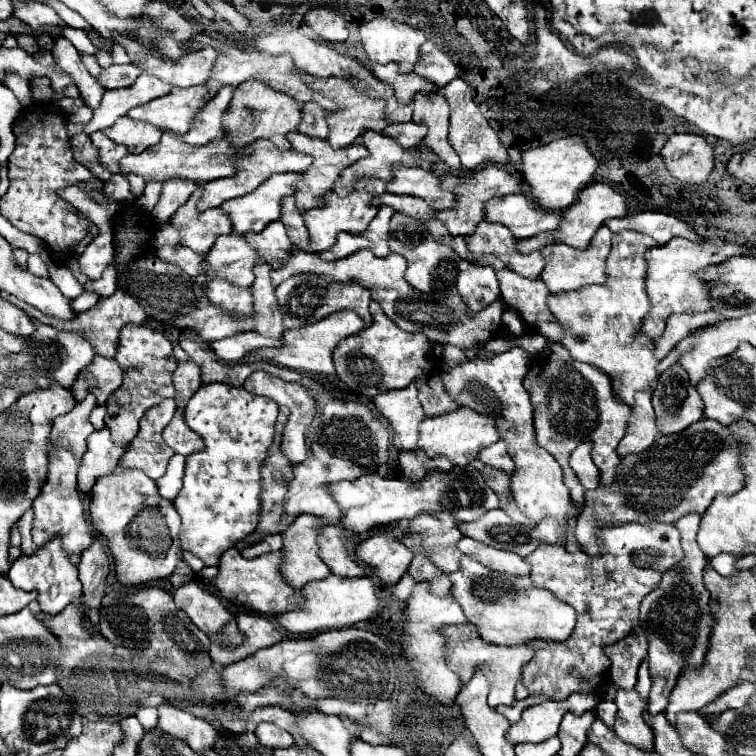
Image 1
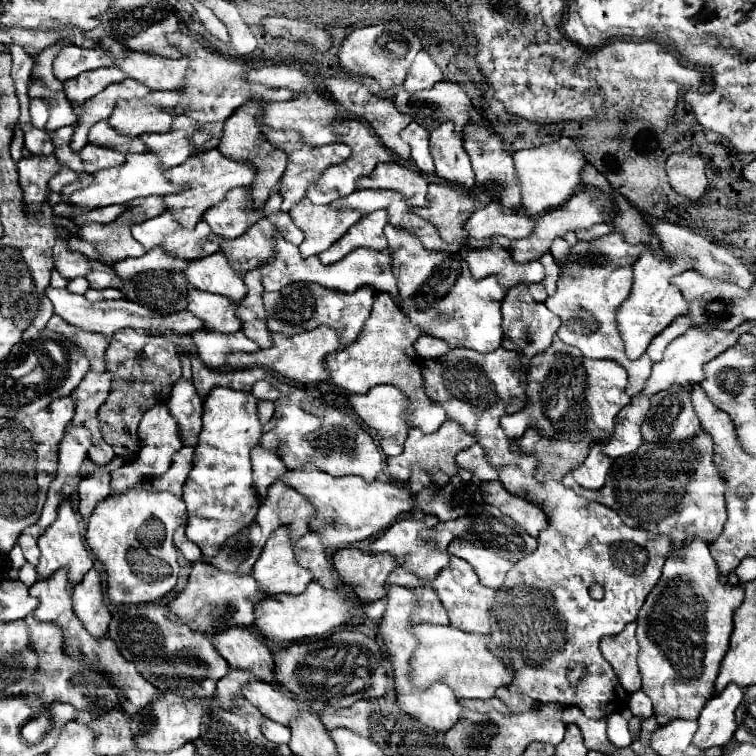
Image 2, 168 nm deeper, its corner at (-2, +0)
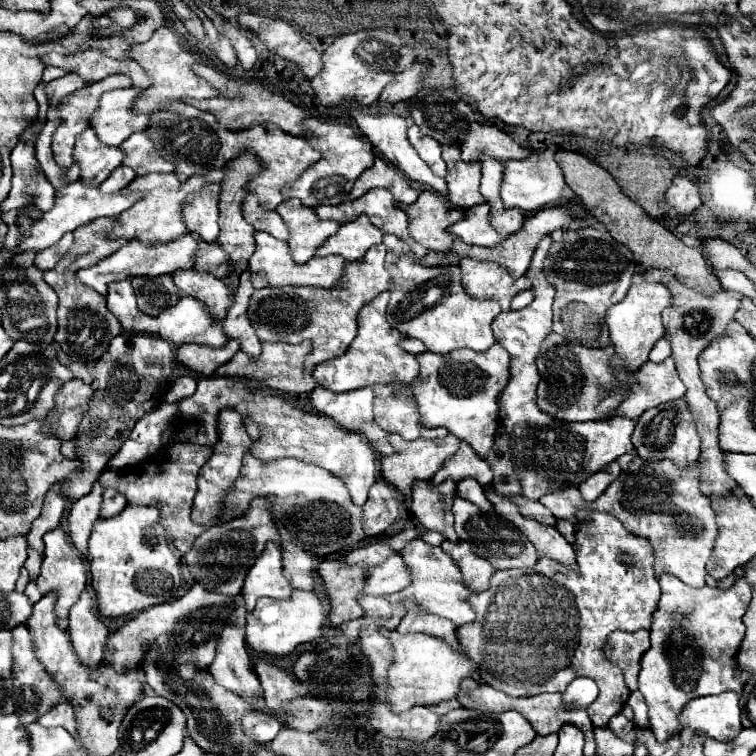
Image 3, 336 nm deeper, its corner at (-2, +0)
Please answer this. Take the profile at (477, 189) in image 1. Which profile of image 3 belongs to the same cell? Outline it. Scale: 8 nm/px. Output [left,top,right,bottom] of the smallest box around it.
[401,190,463,252]

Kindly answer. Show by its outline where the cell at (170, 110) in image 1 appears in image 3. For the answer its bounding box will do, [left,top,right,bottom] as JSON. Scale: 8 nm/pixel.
[89,88,147,146]

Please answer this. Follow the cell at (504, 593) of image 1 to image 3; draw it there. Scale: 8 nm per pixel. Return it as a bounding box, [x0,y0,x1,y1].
[383,540,475,630]

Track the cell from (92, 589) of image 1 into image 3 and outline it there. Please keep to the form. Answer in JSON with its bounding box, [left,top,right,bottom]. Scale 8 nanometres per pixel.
[69,590,109,668]

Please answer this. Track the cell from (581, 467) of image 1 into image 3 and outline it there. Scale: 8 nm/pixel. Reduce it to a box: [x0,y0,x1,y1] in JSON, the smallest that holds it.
[579,462,621,502]

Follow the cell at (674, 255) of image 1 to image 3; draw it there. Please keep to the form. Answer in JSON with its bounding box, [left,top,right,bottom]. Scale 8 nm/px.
[605,274,671,372]

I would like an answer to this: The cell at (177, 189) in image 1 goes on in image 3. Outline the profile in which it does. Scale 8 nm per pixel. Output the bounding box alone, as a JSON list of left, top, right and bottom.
[45,218,127,364]

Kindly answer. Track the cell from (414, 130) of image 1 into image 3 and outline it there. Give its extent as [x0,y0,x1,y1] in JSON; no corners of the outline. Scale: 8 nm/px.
[409,126,445,176]

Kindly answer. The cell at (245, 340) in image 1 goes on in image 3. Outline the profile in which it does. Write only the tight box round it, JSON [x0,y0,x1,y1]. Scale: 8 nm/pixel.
[175,342,239,376]

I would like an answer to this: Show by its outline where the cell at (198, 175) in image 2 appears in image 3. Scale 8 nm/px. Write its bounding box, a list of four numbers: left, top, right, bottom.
[111,168,225,242]

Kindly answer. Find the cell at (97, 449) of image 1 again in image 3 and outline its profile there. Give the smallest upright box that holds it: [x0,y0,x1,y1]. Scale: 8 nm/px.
[67,482,103,558]

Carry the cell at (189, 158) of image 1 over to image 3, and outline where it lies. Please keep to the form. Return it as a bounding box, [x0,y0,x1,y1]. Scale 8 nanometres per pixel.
[17,180,139,252]

